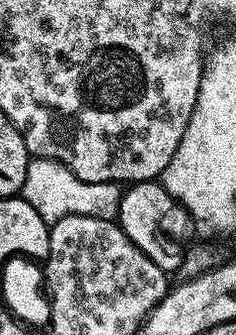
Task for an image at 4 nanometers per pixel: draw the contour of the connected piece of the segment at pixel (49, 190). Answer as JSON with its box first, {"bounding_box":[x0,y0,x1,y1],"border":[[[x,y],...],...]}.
{"bounding_box":[21,157,123,224],"border":[[[32,157],[27,163],[25,184],[21,196],[48,224],[65,216],[93,216],[94,218],[118,219],[123,190],[117,182],[86,182],[53,159]]]}

